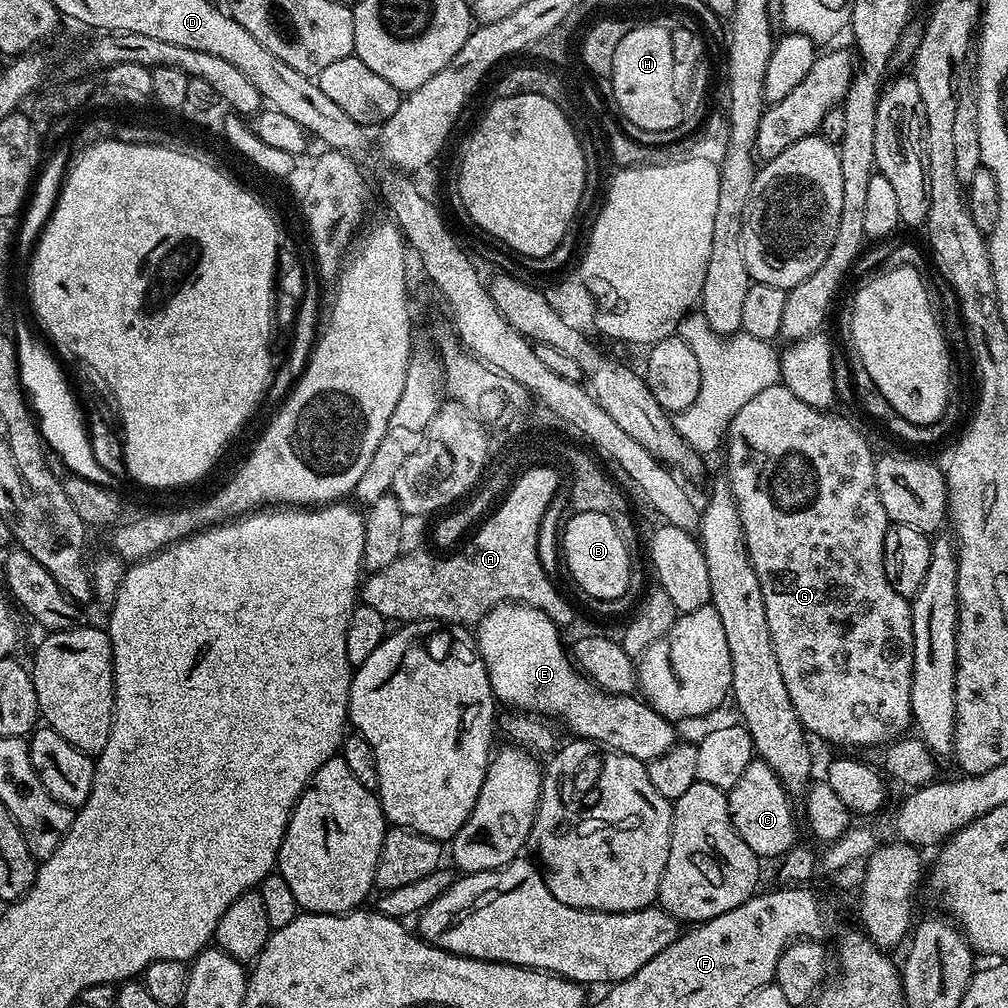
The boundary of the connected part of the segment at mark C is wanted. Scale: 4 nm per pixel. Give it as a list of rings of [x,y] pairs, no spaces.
[[[754,758],[742,778],[734,782],[732,788],[727,789],[728,809],[730,810],[730,822],[734,822],[734,830],[754,850],[754,854],[761,858],[777,856],[783,858],[797,847],[796,820],[792,817],[792,804],[790,794],[782,786],[778,774],[762,759]]]

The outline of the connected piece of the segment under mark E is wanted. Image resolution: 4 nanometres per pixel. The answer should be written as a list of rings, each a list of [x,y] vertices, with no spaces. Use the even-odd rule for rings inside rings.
[[[519,602],[495,604],[481,618],[474,628],[476,648],[480,651],[480,657],[488,671],[492,693],[496,695],[497,701],[501,705],[509,704],[512,710],[519,710],[524,714],[534,713],[541,718],[551,718],[553,721],[562,719],[565,726],[572,731],[573,737],[584,742],[597,740],[600,744],[609,744],[612,747],[609,749],[645,762],[655,761],[652,760],[655,756],[666,755],[676,740],[676,732],[672,729],[675,727],[643,699],[632,694],[605,692],[604,689],[596,687],[574,663],[566,644],[564,648],[560,632],[561,629],[541,608],[532,608],[529,604]]]

